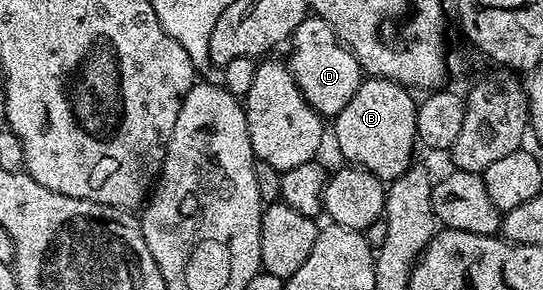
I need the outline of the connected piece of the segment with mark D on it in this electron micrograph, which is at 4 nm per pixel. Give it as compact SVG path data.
M308 17L297 25L289 40L290 47L291 56L286 56L285 62L305 101L309 101L312 109L321 116L334 117L341 113L365 78L357 57L353 57L353 53L339 42L333 29L318 17Z

